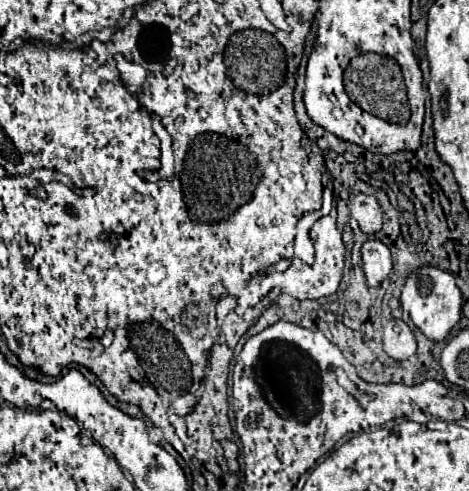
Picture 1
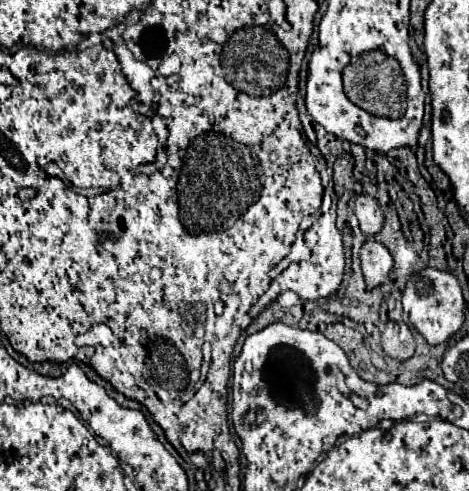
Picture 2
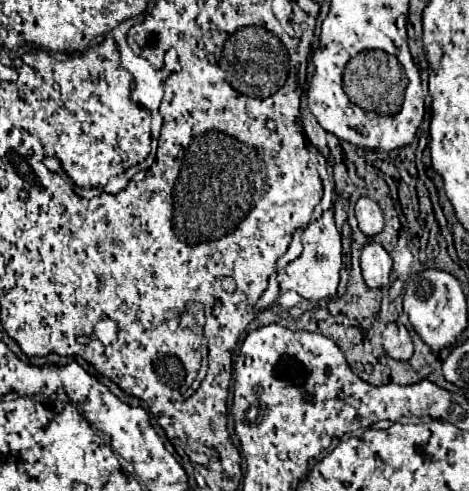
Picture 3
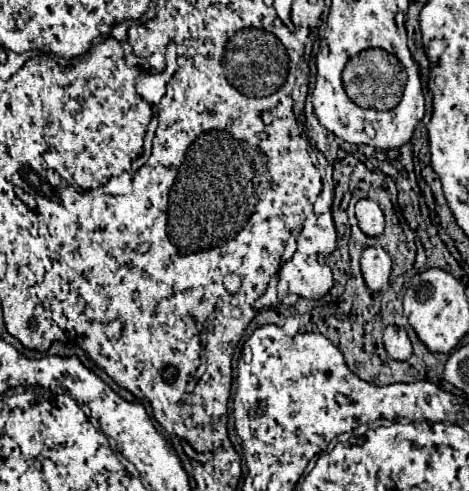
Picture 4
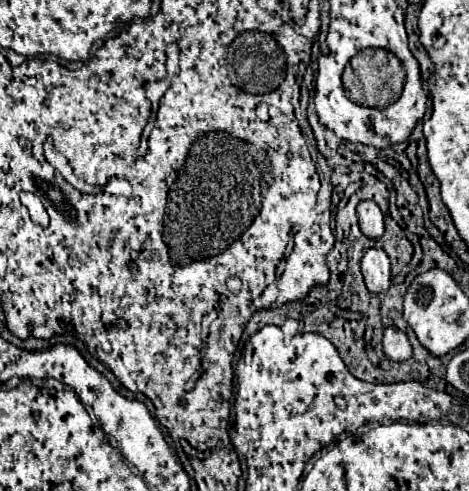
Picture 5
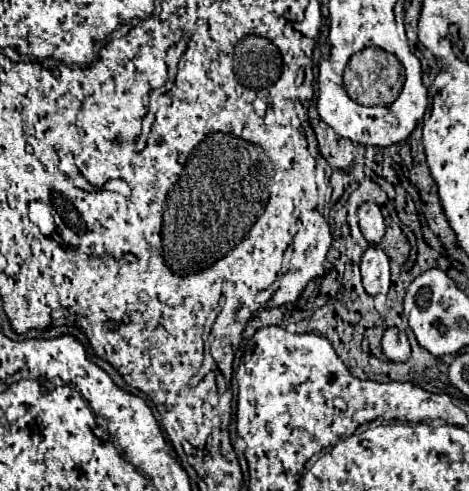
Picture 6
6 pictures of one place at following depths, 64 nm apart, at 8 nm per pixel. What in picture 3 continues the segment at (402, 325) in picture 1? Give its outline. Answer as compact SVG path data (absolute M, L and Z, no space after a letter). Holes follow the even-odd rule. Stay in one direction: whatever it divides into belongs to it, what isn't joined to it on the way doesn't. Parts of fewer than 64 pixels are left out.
M392 322L384 330L384 350L394 360L408 360L414 352L412 338L404 324Z

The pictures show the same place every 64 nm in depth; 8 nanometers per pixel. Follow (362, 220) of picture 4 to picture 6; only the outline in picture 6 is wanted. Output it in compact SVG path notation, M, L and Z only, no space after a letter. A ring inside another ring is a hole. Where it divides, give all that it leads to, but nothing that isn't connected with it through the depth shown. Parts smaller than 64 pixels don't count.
M364 202L358 208L359 227L368 242L380 242L384 236L384 218L380 208L372 202Z

